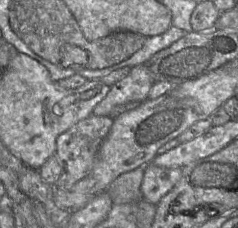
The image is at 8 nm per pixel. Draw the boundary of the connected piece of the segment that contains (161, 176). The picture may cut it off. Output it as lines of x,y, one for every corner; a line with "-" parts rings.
149,163
144,170
141,191
147,201
157,205
178,183
182,168
162,168

